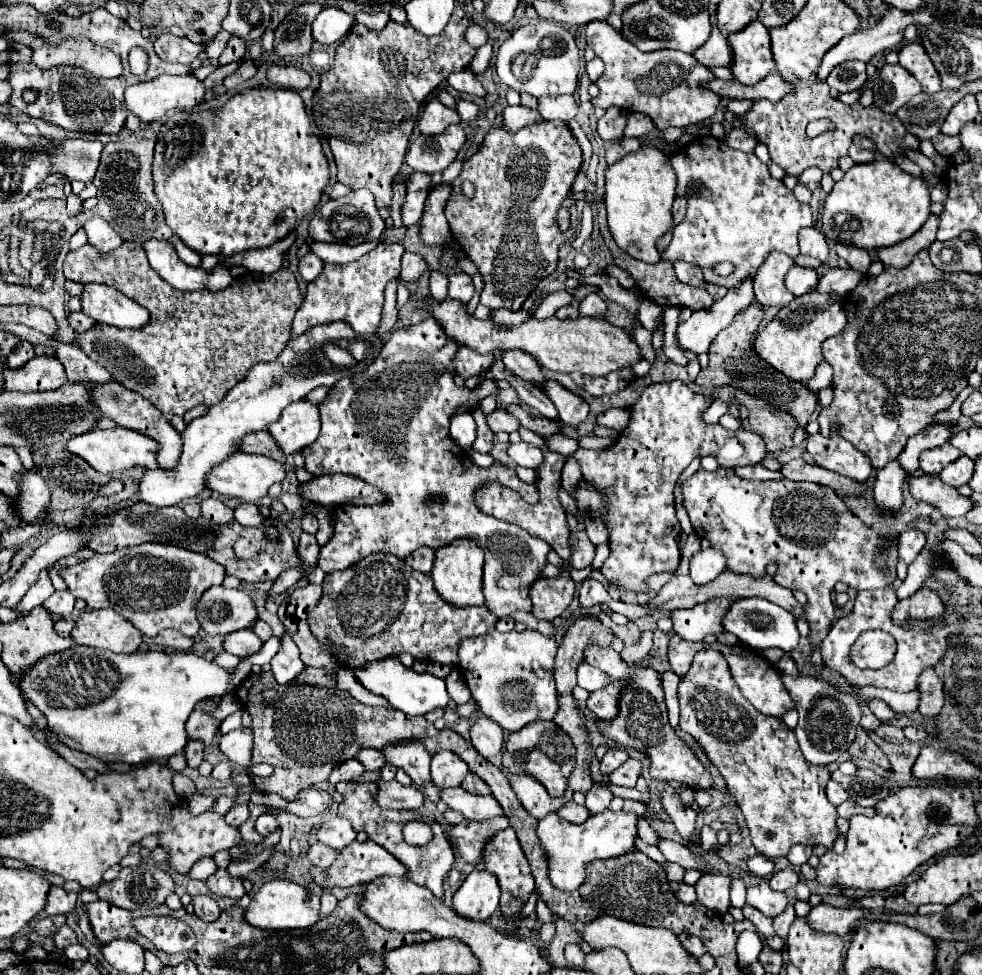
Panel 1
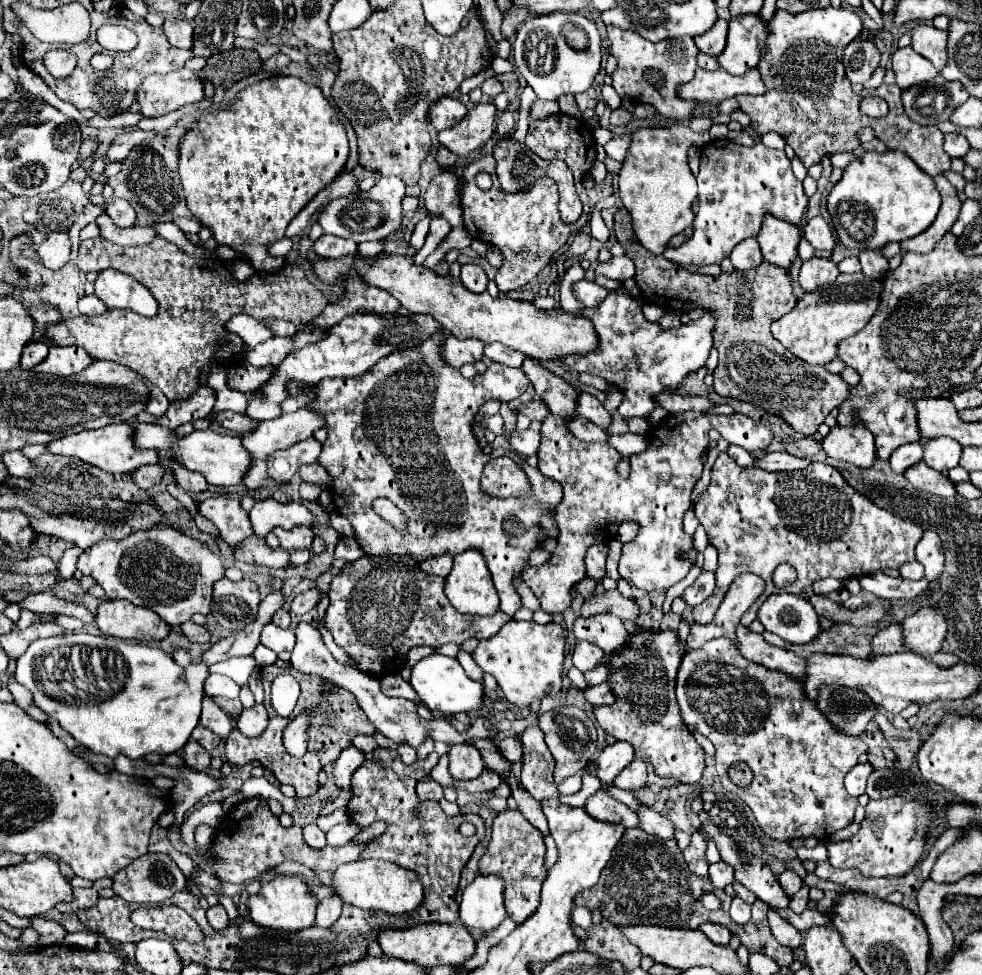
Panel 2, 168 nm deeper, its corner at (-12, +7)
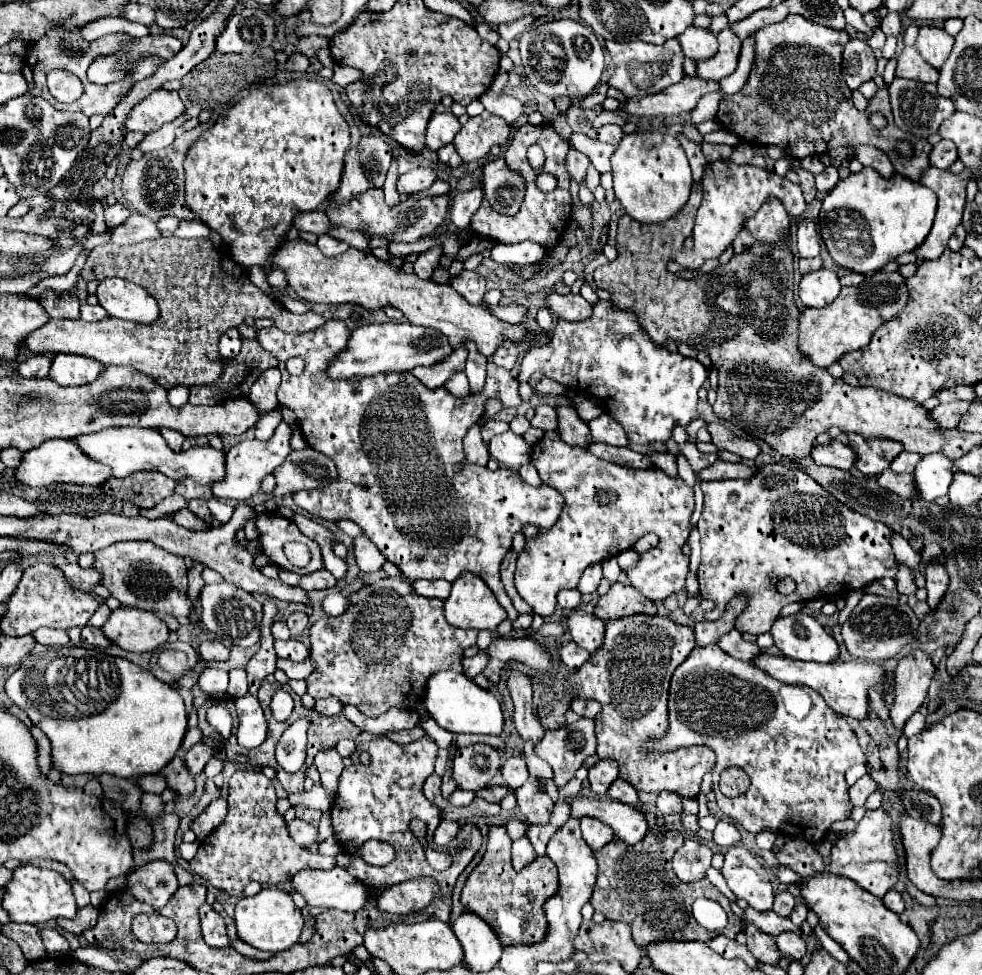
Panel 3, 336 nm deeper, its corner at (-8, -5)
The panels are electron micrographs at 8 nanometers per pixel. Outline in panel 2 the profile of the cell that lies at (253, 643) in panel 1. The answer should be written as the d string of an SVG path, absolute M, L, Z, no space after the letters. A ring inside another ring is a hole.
M267 623L263 627L263 633L261 633L261 643L267 645L269 649L273 649L275 653L293 651L295 633L293 633L293 629L281 629L281 627L273 625L273 623Z

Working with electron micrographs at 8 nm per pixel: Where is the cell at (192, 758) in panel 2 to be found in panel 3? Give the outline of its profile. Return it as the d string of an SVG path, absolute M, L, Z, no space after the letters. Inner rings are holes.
M177 755L169 765L161 771L167 777L167 785L177 791L179 795L191 795L195 789L195 777L189 773L185 761Z

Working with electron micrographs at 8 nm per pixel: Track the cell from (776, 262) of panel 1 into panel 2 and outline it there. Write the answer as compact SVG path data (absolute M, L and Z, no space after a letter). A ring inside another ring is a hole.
M767 213L763 225L757 233L757 241L761 245L761 253L767 261L791 269L791 263L797 257L797 243L801 239L797 225L787 225L787 221L777 221Z

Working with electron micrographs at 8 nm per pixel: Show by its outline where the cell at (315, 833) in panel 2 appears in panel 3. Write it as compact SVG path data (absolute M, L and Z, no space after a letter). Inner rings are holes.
M293 819L289 825L287 825L293 841L301 847L309 847L311 843L317 843L319 841L319 833L313 825L305 823L305 821L299 821L299 819Z

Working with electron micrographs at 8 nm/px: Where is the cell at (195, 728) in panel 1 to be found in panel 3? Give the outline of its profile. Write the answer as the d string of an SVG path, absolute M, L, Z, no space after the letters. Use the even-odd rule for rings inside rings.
M205 743L193 745L193 747L185 753L185 763L187 763L191 775L199 775L211 757L213 757L213 751L211 751Z

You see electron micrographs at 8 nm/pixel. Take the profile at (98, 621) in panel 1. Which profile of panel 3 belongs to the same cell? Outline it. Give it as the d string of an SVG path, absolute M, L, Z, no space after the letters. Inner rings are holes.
M129 607L115 609L101 629L113 645L131 653L155 651L169 637L167 625L155 613Z

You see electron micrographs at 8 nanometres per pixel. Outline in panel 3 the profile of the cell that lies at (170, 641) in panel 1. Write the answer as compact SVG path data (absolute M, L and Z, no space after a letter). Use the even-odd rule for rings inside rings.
M203 641L199 645L199 657L205 661L225 661L229 657L229 649L219 641Z

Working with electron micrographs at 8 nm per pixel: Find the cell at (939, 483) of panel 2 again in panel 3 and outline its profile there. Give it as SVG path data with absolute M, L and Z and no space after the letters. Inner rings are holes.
M887 469L879 475L877 481L885 489L891 489L893 493L897 493L905 499L919 499L919 491L917 491L917 485L915 485L915 479L911 473L893 473L891 469Z

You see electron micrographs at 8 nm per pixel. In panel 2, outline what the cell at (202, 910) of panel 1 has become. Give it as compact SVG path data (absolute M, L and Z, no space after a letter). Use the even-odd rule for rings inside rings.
M215 905L215 907L209 907L207 909L207 921L213 929L217 931L223 931L227 925L229 925L229 917L227 917L227 911L223 909L223 905Z

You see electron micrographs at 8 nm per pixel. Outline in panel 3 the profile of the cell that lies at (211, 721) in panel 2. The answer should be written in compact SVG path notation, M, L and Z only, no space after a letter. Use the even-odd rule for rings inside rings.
M193 727L193 729L189 729L189 731L185 733L183 745L181 745L181 753L183 753L183 751L187 751L191 745L199 743L201 739L203 739L203 733L201 733L201 729L199 729L199 727Z

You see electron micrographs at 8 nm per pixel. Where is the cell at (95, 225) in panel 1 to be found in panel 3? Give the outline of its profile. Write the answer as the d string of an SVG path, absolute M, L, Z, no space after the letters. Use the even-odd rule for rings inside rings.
M115 203L115 205L107 205L105 207L105 221L107 221L107 227L117 227L117 225L123 225L123 221L127 221L131 215L131 211L121 205L121 203Z

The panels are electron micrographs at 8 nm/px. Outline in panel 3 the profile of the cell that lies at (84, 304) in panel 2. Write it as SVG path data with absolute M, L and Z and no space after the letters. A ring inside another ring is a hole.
M81 305L81 319L83 321L101 321L107 317L107 311L101 305Z

